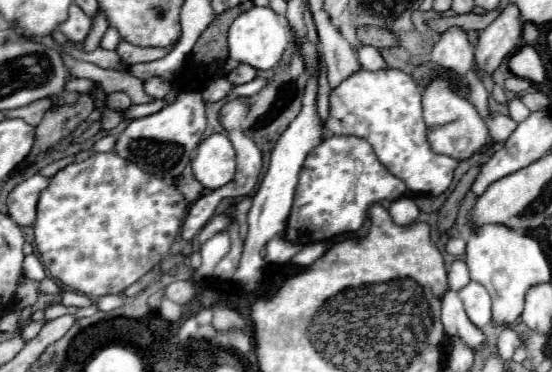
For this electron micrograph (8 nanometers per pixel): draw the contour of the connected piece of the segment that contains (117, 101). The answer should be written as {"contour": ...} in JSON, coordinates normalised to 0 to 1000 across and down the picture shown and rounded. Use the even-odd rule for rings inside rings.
{"contour":[[[197,250],[194,255],[194,288],[197,293],[216,293],[226,298],[237,288],[237,266],[230,250]]]}

